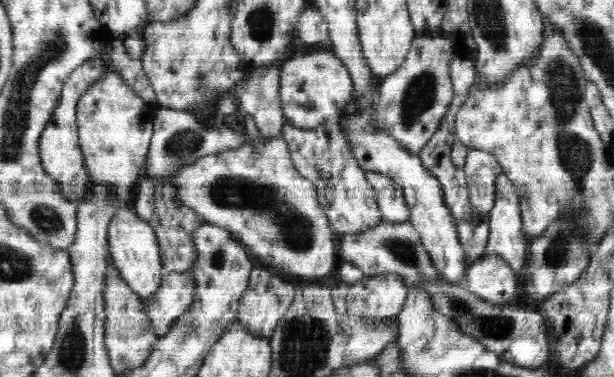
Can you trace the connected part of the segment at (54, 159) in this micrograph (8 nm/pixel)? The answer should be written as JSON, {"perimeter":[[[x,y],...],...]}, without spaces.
{"perimeter":[[[101,56],[87,60],[72,72],[64,83],[59,106],[54,110],[39,142],[40,162],[44,171],[56,179],[56,183],[60,185],[61,195],[74,202],[85,198],[89,185],[89,174],[86,170],[83,152],[79,146],[79,135],[76,127],[77,105],[81,95],[88,91],[89,85],[100,80],[107,72],[106,61]]]}

